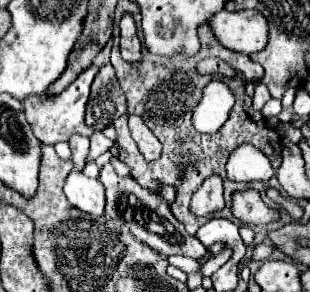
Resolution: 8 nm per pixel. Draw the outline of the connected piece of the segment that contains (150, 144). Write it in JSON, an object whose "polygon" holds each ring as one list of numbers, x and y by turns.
{"polygon":[[129,117,129,129,133,139,139,145,139,151,147,159,147,161,155,161,161,155,161,143,153,137,153,133,147,129,147,125,143,123,143,119,137,117]]}

